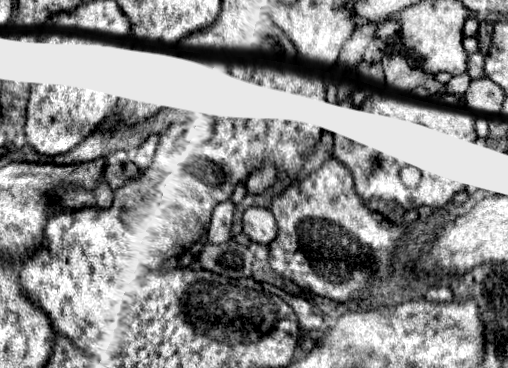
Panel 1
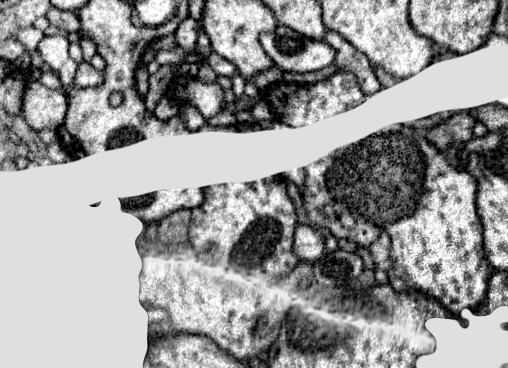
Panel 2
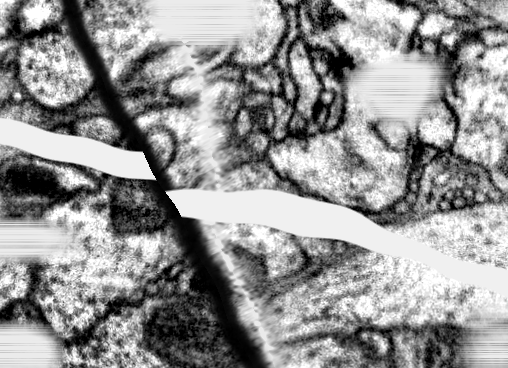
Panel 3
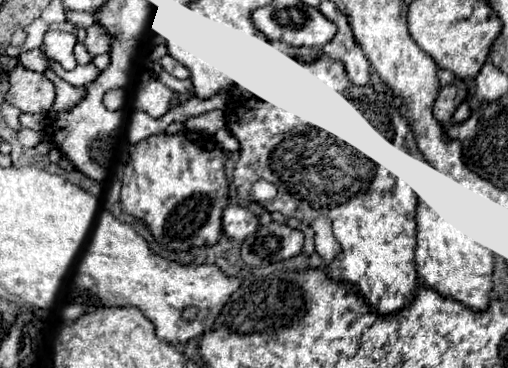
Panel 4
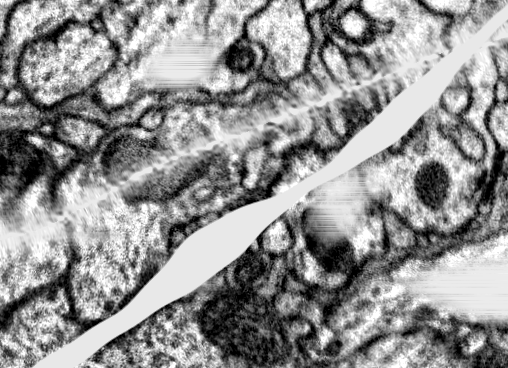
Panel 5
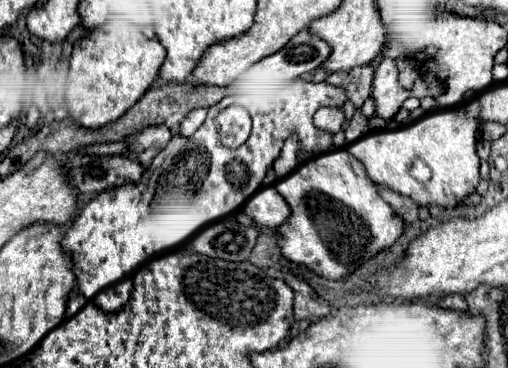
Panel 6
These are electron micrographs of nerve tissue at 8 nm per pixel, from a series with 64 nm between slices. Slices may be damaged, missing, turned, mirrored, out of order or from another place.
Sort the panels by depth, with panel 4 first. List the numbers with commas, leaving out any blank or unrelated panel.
4, 2, 5, 3, 6, 1

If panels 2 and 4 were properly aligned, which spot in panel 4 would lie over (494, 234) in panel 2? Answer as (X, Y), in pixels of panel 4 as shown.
(431, 254)

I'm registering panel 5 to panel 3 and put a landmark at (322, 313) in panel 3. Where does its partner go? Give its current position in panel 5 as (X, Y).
(422, 305)

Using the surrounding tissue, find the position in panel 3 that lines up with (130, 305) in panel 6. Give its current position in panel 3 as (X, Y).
(92, 342)

